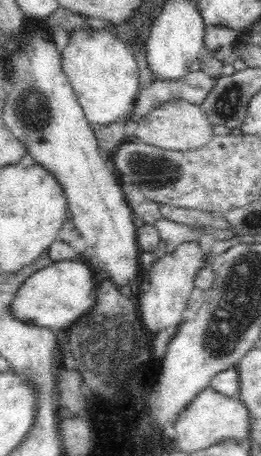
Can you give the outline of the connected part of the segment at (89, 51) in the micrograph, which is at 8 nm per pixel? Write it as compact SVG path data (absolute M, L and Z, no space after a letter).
M106 25L98 29L84 27L80 31L72 31L65 47L62 70L74 89L88 124L106 126L118 122L120 117L129 113L141 91L138 65L132 49L128 49L128 45Z

